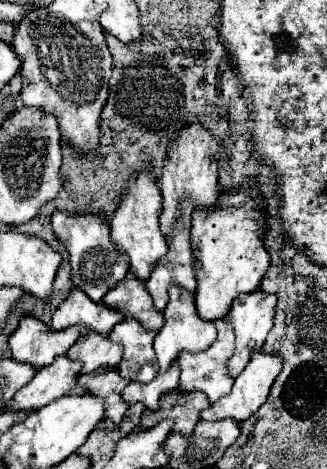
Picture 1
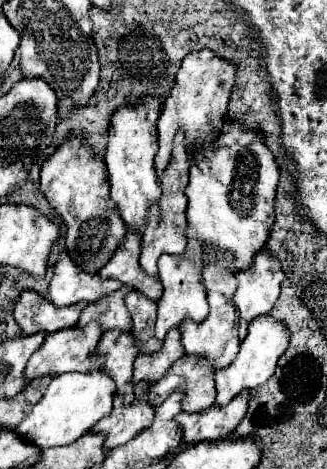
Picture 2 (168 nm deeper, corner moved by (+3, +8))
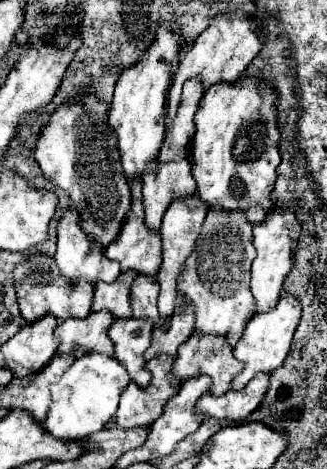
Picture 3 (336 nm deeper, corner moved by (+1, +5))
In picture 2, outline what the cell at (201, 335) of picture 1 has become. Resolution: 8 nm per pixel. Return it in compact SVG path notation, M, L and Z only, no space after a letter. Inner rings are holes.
M189 240L183 256L163 254L159 258L159 278L163 284L163 296L157 302L157 306L159 306L157 322L155 322L155 338L157 340L165 340L165 334L171 328L177 328L179 324L183 324L185 320L203 322L207 318L209 304L207 304L207 296L205 296L205 288L203 288L203 280L201 280L201 272L199 272L199 262L201 262L199 256L201 256L199 242Z

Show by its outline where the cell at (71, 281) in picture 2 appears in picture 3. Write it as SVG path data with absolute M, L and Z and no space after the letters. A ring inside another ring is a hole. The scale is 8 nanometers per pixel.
M67 209L57 225L57 253L55 253L55 261L61 269L61 275L75 281L75 279L89 279L89 281L115 281L117 275L121 273L121 267L117 267L117 263L113 263L111 259L105 259L103 251L97 251L97 247L93 247L93 243L89 243L85 231L81 231L79 219L77 219L77 211Z

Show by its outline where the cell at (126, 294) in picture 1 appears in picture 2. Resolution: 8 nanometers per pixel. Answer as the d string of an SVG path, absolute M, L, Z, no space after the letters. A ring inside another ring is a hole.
M129 230L125 240L113 254L113 258L107 262L103 272L99 272L99 276L121 280L123 284L147 296L147 300L157 302L161 296L161 282L149 278L143 272L143 268L139 266L139 254L141 254L141 234Z

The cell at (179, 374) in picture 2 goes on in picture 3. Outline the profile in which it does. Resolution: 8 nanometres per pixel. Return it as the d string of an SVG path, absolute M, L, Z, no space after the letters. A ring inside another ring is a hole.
M195 329L195 333L181 345L181 351L177 353L173 375L179 381L187 381L205 373L213 381L211 393L223 395L229 391L229 383L239 369L241 361L235 359L233 347L229 347L225 339L217 339L215 335L197 335Z

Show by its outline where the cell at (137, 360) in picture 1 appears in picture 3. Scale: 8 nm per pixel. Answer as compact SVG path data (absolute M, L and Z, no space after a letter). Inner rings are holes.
M137 275L133 287L131 287L131 307L133 317L149 317L155 325L161 325L161 317L157 311L157 295L159 295L159 283L155 279L145 279L145 275Z

